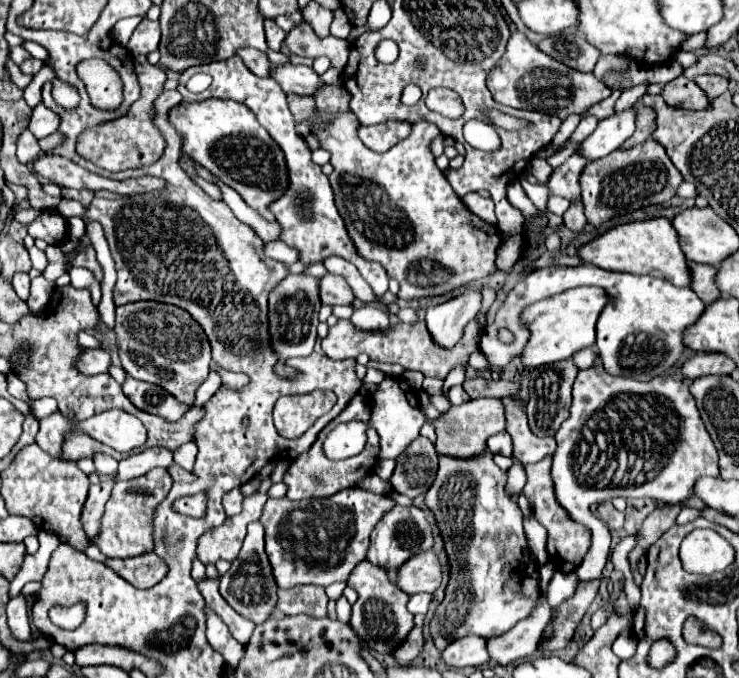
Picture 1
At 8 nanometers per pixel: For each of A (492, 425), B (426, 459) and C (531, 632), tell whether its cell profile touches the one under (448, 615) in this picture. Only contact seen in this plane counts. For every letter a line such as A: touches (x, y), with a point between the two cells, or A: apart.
A: touches (462, 458)
B: touches (436, 474)
C: touches (535, 602)

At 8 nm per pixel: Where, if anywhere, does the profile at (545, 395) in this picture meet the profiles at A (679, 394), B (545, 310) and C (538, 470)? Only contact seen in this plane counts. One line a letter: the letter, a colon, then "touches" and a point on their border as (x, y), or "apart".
A: touches (561, 424)
B: touches (551, 362)
C: apart

